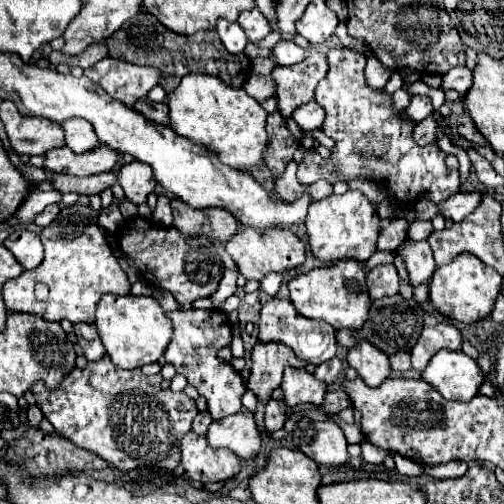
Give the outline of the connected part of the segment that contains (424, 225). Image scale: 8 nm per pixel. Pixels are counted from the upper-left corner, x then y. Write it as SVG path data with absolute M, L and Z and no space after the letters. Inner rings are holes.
M413 221L413 225L409 225L407 229L407 241L425 241L433 231L431 221Z

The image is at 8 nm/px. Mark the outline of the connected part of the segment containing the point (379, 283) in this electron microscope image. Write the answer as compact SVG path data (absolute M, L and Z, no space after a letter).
M383 265L381 269L373 269L367 273L367 287L371 299L391 297L399 293L399 275L395 265Z

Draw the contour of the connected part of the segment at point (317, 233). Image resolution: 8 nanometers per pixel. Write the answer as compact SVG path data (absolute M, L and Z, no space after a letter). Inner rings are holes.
M347 191L345 195L333 195L325 201L311 203L305 219L305 229L309 235L311 251L317 259L325 263L339 259L367 261L377 251L381 219L375 211L375 205L361 191Z

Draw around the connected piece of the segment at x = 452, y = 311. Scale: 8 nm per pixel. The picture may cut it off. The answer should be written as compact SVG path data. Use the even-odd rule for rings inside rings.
M463 253L457 255L449 265L443 265L433 273L433 281L429 285L429 293L431 293L429 297L437 313L455 319L459 323L471 325L491 315L495 299L501 293L501 285L503 285L503 277L495 269L481 265L477 257Z

